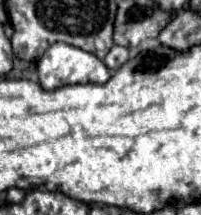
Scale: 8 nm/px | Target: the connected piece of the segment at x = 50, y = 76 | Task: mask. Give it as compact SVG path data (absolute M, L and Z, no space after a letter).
M66 43L50 45L36 63L40 85L46 91L76 83L106 83L110 69L92 53Z

